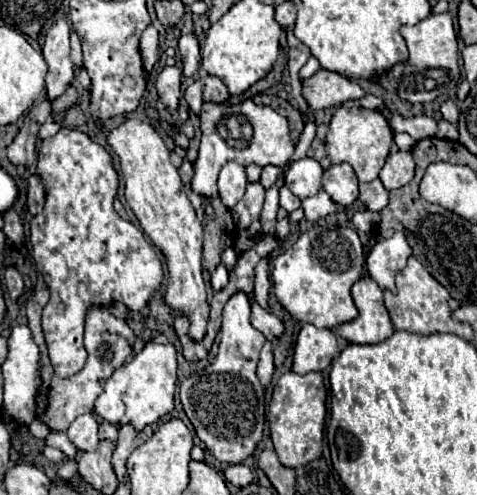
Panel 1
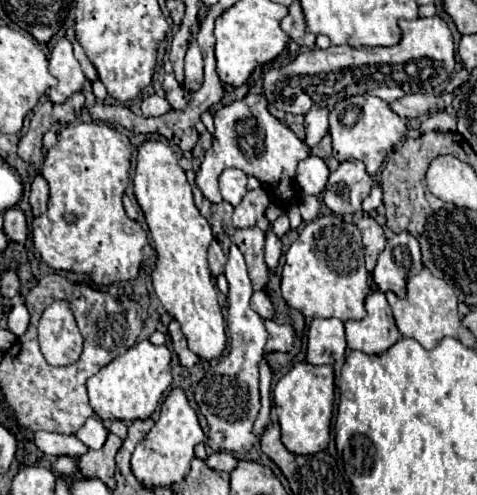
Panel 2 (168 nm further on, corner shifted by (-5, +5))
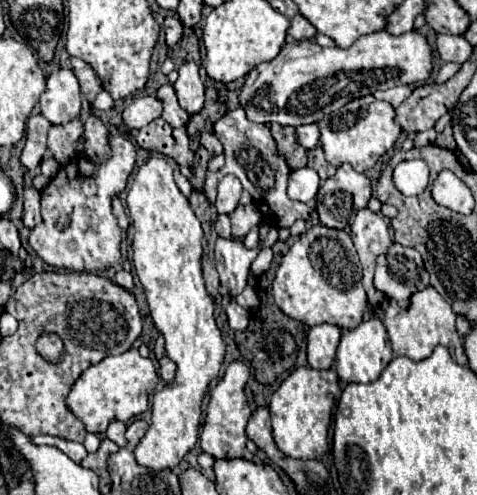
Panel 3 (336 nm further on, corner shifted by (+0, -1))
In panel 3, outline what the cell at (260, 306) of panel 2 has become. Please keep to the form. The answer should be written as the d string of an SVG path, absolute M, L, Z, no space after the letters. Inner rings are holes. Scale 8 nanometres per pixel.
M245 286L245 290L241 292L241 294L237 294L237 298L235 298L235 302L239 304L239 306L243 306L245 310L257 310L259 308L259 298L257 298L257 294L255 294L255 290L253 290L253 286Z

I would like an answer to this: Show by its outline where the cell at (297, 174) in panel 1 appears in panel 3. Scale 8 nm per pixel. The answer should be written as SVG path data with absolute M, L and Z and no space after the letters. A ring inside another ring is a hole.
M301 168L289 174L287 194L297 202L313 202L319 190L319 176L311 168Z

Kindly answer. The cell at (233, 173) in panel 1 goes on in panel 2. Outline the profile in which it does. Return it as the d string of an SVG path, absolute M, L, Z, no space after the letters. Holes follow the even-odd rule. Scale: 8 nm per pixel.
M226 168L220 174L220 192L222 198L232 206L240 204L242 196L246 194L246 174L238 168Z

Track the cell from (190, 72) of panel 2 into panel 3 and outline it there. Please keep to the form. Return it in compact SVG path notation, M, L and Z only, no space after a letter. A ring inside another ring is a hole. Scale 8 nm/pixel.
M185 62L179 68L179 78L173 84L179 106L189 114L197 114L203 110L205 102L205 86L199 78L199 66L195 62Z

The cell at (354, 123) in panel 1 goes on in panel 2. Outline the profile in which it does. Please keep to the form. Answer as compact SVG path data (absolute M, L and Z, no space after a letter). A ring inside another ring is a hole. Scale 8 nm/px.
M364 94L364 96L344 98L330 112L330 136L334 146L334 158L338 162L350 158L362 160L370 176L374 176L376 170L384 164L388 152L394 148L396 142L402 140L404 132L406 132L404 120L396 112L392 112L384 100L376 96Z

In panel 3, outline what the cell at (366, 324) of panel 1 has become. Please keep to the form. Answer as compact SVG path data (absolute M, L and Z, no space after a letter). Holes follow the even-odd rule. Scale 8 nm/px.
M369 318L365 322L361 322L357 328L345 330L341 336L341 342L337 346L337 374L339 374L341 382L343 384L375 382L381 376L381 370L385 370L385 366L393 358L393 350L389 344L391 342L389 342L387 330L379 318Z

